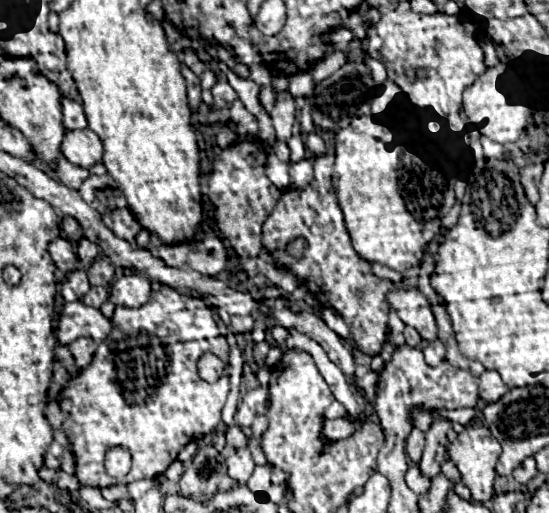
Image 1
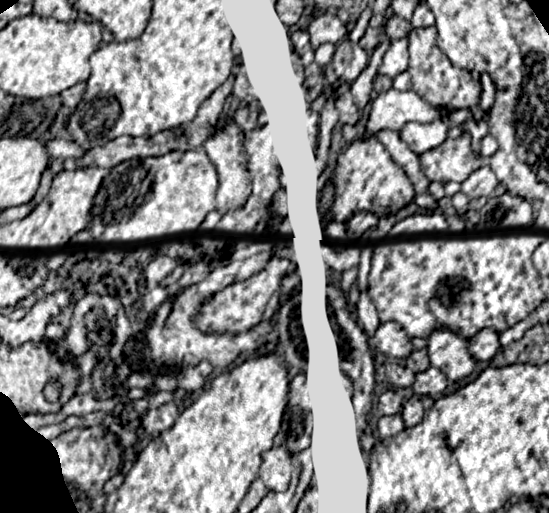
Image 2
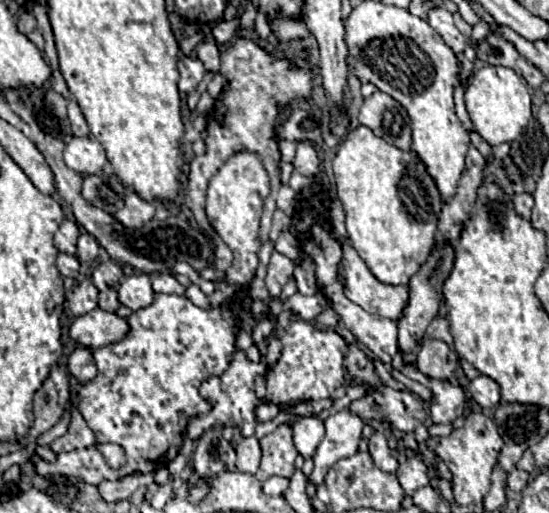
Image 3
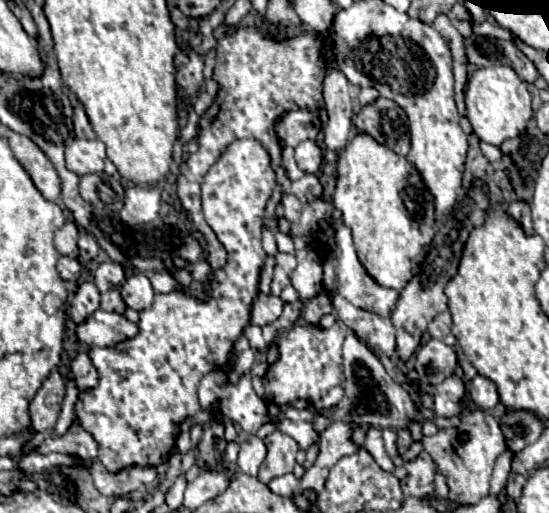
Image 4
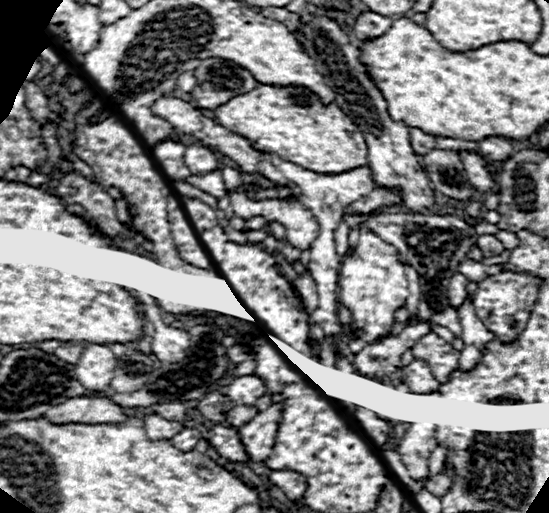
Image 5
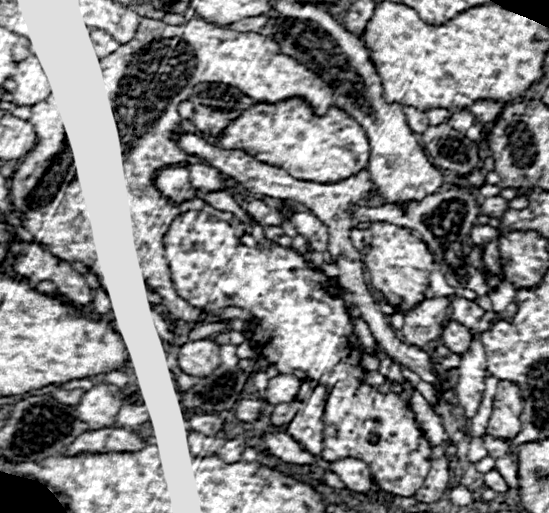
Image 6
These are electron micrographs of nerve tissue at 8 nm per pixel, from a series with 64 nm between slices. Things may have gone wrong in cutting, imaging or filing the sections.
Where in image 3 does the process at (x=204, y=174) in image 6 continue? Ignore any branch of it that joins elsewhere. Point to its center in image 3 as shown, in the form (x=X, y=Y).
(x=307, y=162)

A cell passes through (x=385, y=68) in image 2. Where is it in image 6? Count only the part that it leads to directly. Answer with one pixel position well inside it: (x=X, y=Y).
(x=479, y=234)

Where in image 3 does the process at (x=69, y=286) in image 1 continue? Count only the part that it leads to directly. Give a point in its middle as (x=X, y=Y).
(x=85, y=294)

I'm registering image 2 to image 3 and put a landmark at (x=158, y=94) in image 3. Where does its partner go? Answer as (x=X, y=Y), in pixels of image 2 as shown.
(x=191, y=436)

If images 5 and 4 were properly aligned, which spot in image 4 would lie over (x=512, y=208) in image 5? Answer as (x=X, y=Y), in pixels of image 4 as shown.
(x=442, y=439)

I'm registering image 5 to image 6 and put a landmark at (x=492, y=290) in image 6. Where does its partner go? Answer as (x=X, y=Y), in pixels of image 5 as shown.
(x=464, y=329)

